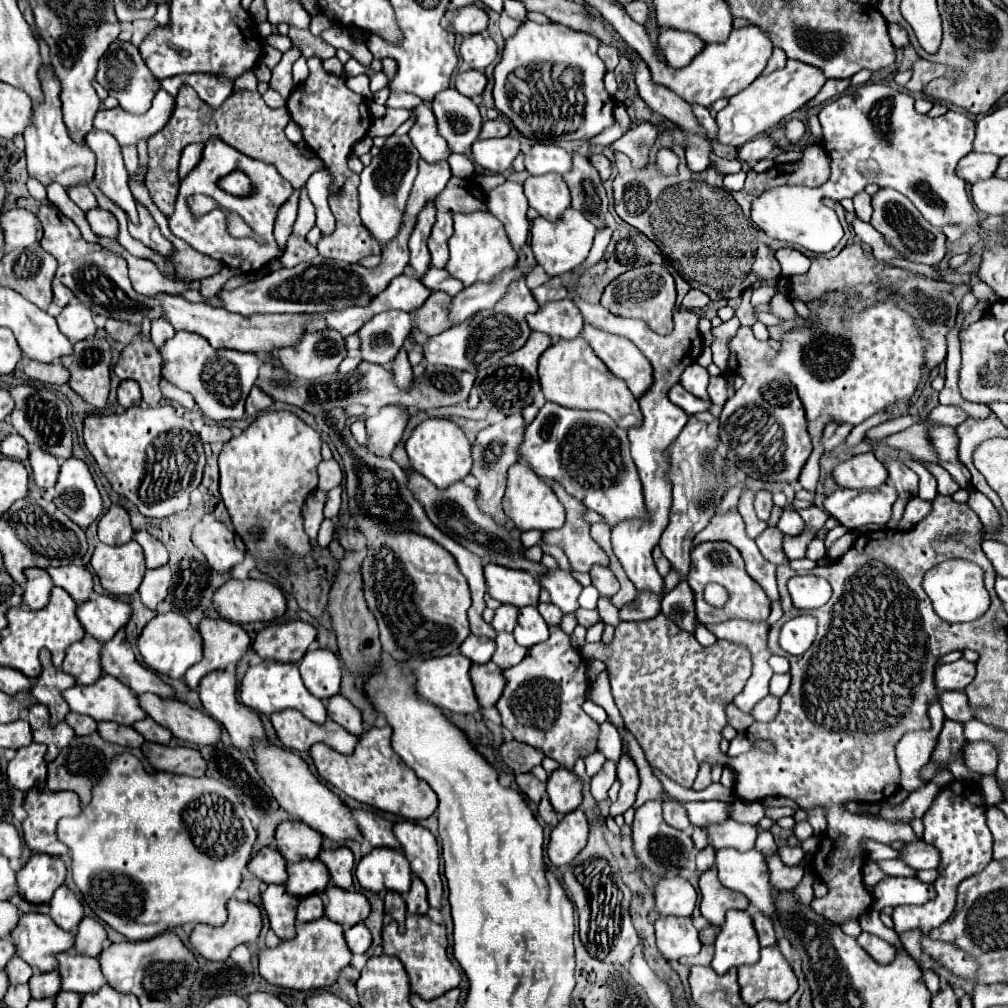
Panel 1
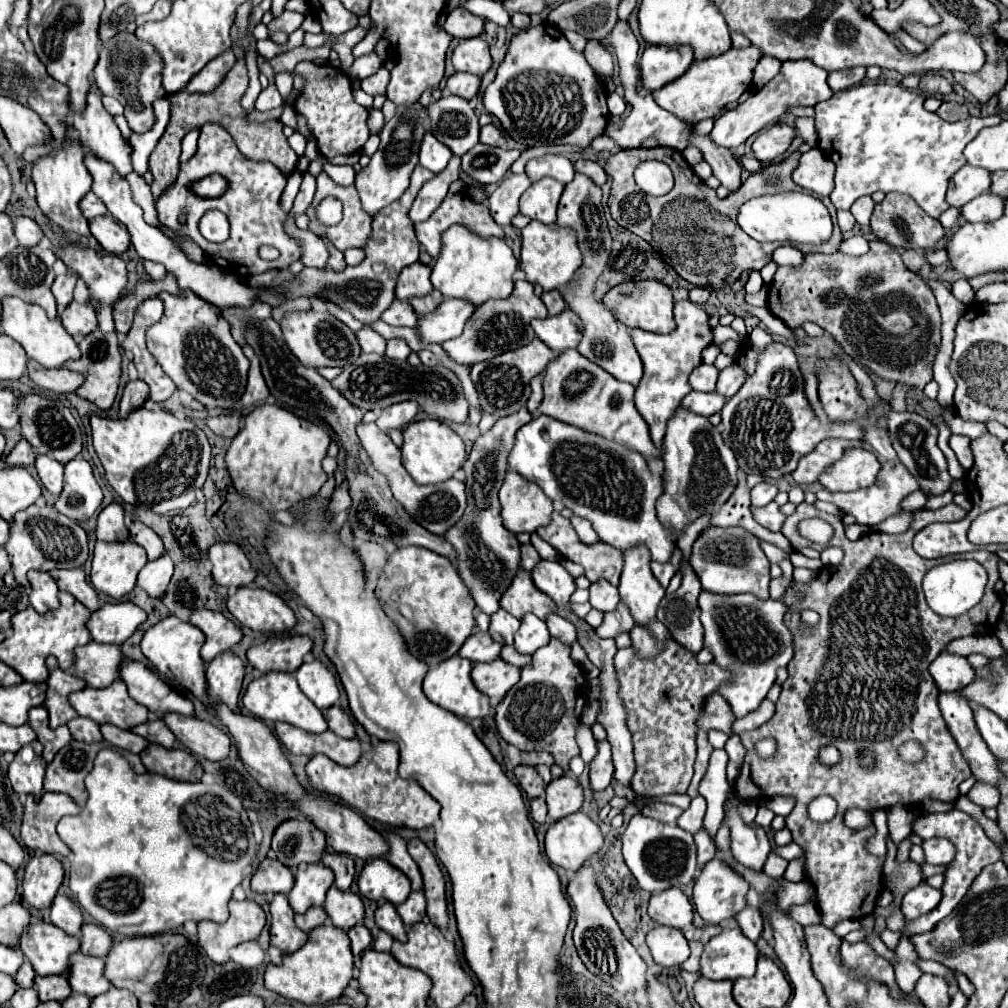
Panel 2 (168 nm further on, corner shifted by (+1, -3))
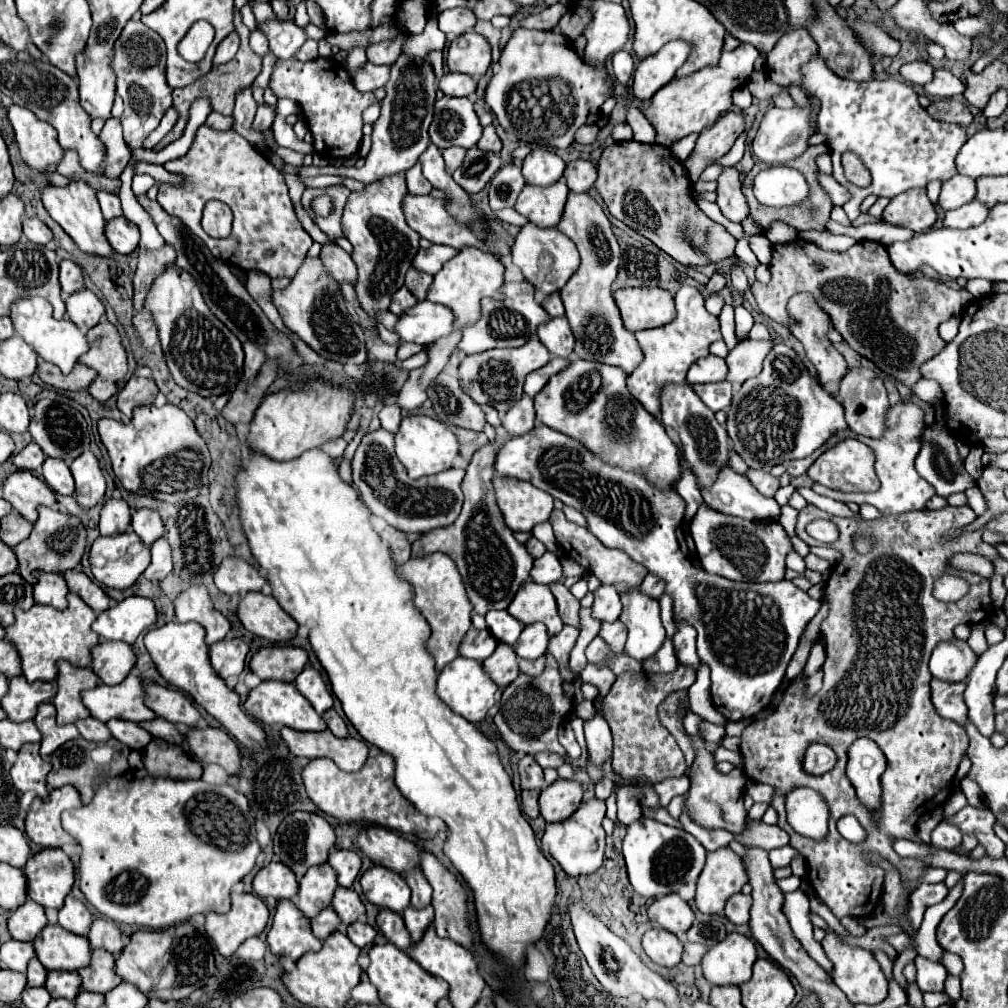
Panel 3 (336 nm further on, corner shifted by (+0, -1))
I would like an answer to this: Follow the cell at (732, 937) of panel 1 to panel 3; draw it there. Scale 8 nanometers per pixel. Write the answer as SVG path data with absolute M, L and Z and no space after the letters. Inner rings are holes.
M731 933L707 951L701 965L711 985L743 985L751 977L755 959L755 943L741 933Z

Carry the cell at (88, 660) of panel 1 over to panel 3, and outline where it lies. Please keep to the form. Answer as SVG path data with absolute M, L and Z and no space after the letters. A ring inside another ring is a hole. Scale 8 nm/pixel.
M103 641L95 645L91 649L91 655L93 655L91 671L95 671L105 685L121 683L137 661L131 645L115 641Z

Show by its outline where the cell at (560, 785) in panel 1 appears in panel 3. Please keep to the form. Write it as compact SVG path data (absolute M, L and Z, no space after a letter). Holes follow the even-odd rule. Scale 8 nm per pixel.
M557 779L553 785L541 791L539 805L541 805L543 819L547 823L565 821L579 809L581 797L583 797L583 789L577 781Z

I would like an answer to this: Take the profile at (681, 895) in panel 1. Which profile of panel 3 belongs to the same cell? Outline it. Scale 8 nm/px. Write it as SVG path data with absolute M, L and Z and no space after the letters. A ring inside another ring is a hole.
M677 893L655 899L647 913L653 925L663 927L665 931L671 931L675 935L687 933L687 929L693 925L695 919L693 909Z

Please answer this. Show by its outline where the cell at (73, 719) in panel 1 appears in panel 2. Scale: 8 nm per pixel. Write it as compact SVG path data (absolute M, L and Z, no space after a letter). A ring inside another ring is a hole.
M76 717L72 721L66 723L72 737L78 741L86 741L86 743L94 743L94 741L102 741L102 733L100 733L100 725L94 723L92 719L86 717Z

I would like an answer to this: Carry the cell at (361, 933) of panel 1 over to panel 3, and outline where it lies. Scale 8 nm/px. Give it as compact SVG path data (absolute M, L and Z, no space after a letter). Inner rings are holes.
M355 921L355 923L347 925L347 937L361 949L371 945L375 935L377 935L377 931L371 925L367 925L365 921Z

